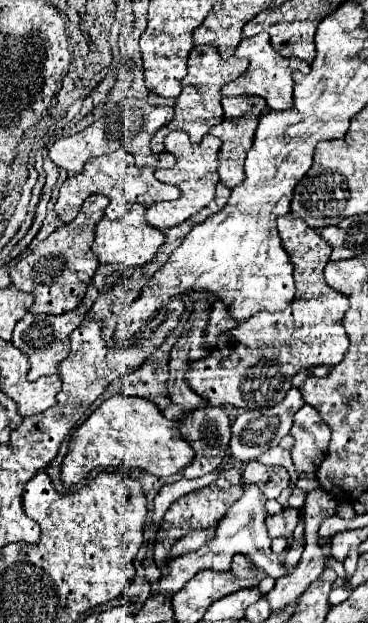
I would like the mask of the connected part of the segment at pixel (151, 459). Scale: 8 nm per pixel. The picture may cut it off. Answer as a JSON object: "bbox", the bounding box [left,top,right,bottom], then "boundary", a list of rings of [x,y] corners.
{"bbox":[60,395,194,487],"boundary":[[[114,395],[106,399],[74,433],[70,451],[62,463],[60,479],[72,487],[86,479],[96,467],[136,467],[158,477],[168,477],[192,463],[194,451],[180,437],[178,421],[168,421],[148,399]]]}

